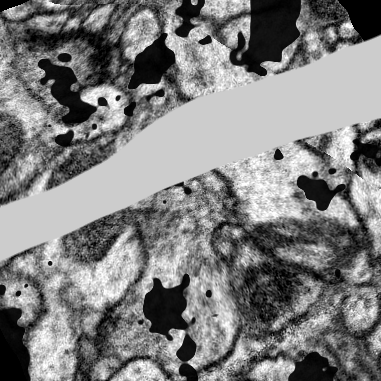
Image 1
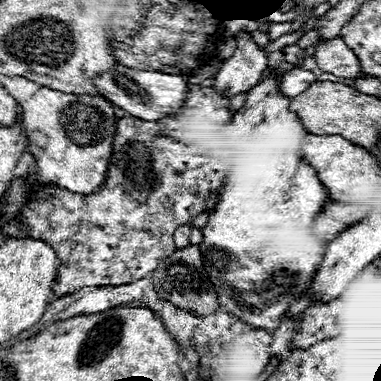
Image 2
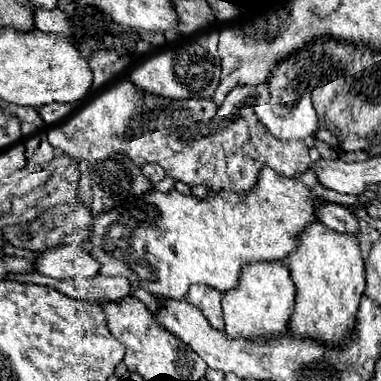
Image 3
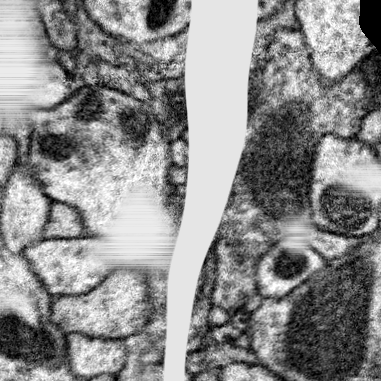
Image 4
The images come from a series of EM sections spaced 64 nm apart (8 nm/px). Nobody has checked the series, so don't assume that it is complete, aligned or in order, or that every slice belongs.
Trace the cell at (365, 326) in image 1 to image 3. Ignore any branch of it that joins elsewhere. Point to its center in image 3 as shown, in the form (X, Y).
(64, 264)

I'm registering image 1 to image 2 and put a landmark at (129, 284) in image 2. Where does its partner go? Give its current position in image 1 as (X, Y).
(231, 353)

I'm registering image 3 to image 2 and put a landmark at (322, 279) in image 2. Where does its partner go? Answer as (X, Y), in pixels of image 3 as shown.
(158, 302)

